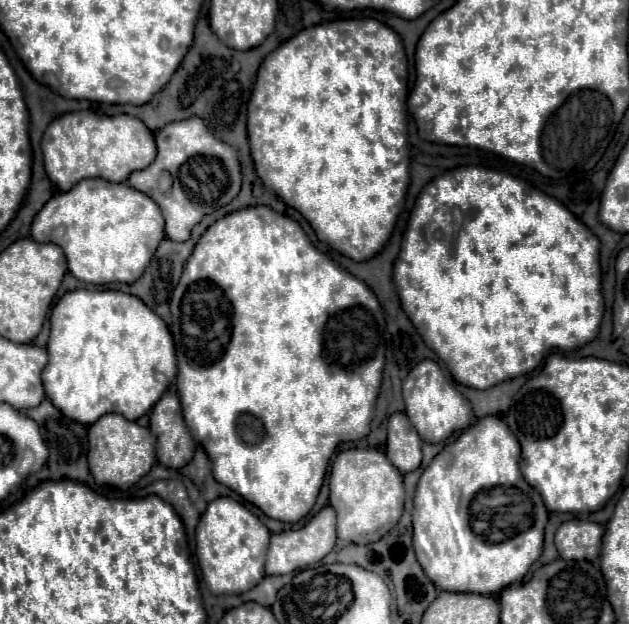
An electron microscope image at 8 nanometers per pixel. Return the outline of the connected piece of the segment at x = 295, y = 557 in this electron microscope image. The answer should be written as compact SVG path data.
M328 506L320 510L320 514L314 516L304 528L272 534L270 552L266 558L266 574L290 574L296 570L304 570L310 564L320 562L328 552L332 552L334 544L336 544L336 514Z

